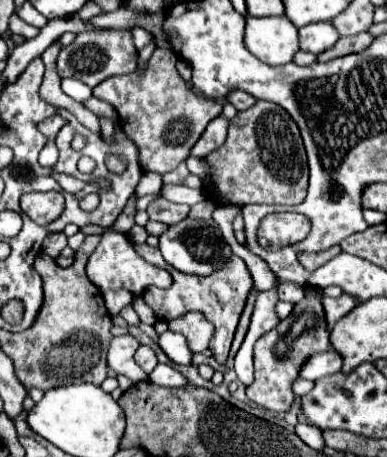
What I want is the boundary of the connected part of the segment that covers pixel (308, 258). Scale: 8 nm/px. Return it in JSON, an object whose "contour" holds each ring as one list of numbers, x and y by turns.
{"contour":[[334,246,334,248,326,250,326,252,320,252,320,254,310,254,310,252,306,252,306,254,300,254,298,258,300,258,300,262,302,262,302,266,304,266,304,268,314,270,314,268,318,268,318,266,326,264,328,260,332,260,334,256,338,256,338,254,340,254,339,247,340,246]]}

